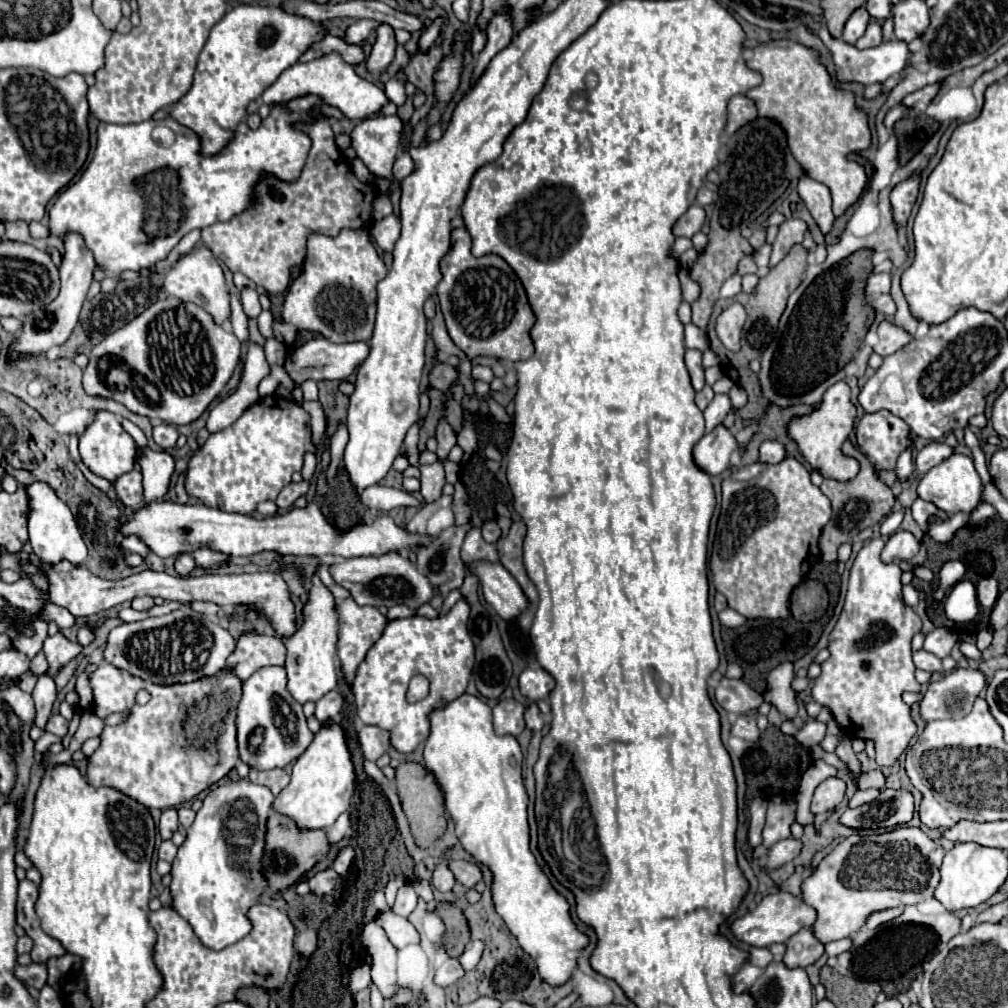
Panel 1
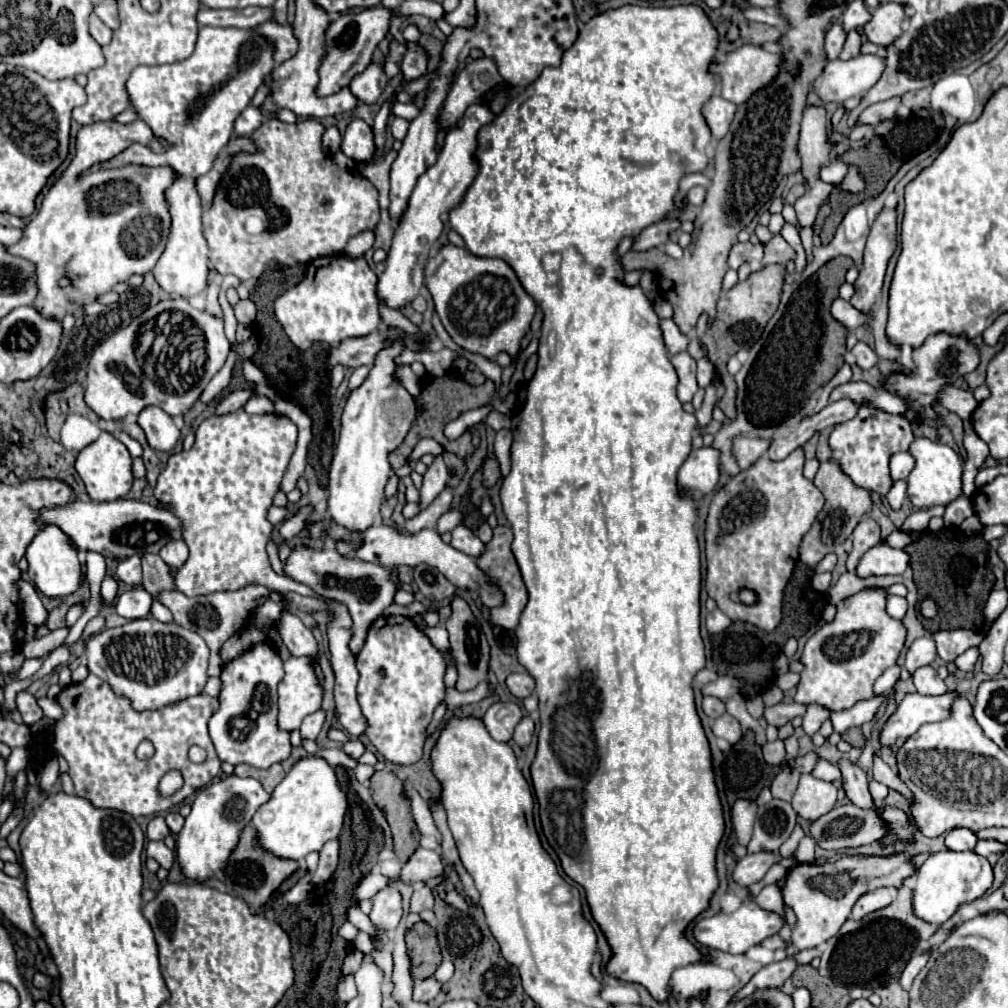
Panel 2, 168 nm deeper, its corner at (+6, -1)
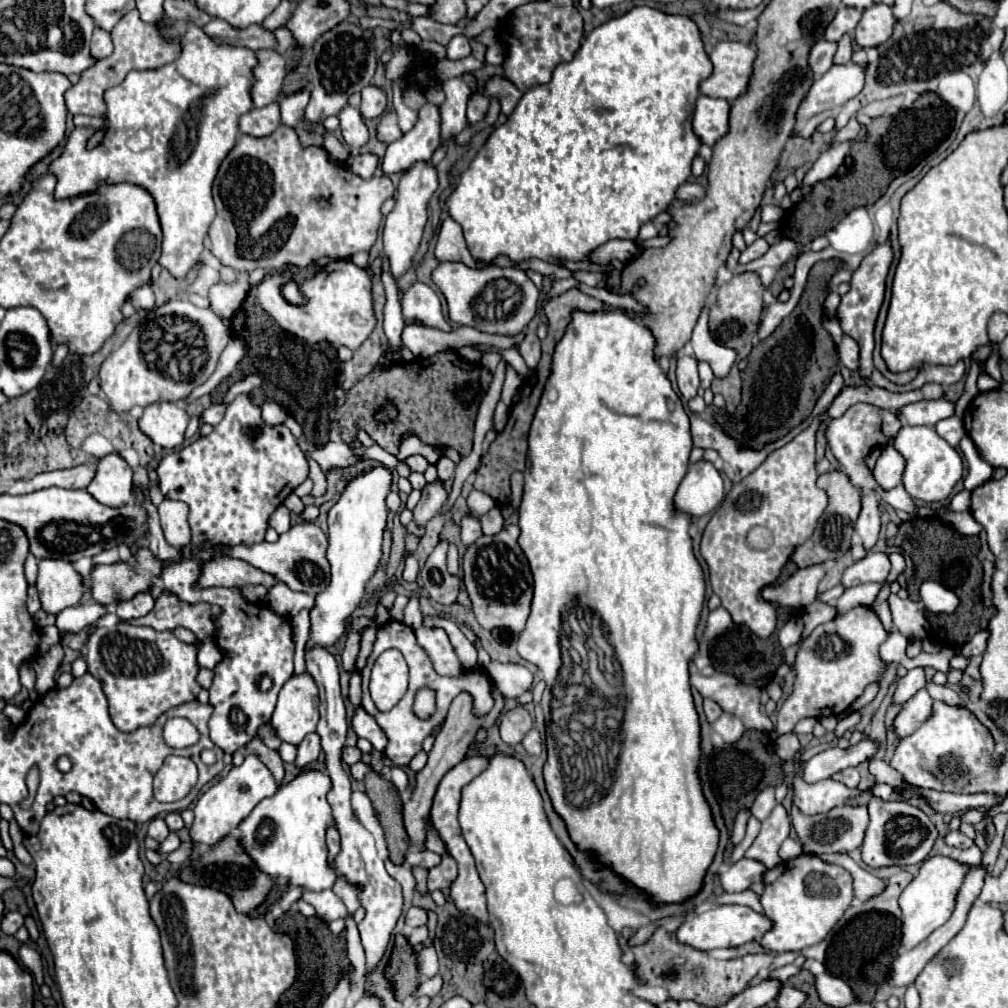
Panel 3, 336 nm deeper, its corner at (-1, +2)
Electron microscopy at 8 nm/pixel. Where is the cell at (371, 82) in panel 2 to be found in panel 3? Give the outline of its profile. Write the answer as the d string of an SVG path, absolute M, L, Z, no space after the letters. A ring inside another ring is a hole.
M365 87L361 91L361 97L363 97L363 101L361 101L361 115L365 119L375 119L375 117L379 117L385 111L387 97L385 97L385 93L381 89Z

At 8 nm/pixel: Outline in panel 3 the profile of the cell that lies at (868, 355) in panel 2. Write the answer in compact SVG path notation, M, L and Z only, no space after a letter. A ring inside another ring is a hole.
M843 335L841 343L835 347L835 351L837 351L837 357L839 357L839 363L841 363L841 365L845 365L845 367L851 369L851 371L857 371L859 345L857 345L851 337Z

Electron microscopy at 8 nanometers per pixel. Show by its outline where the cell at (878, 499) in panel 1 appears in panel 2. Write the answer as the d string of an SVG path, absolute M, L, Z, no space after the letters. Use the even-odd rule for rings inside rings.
M828 460L820 464L820 470L814 478L814 486L824 494L826 504L822 508L822 512L818 514L814 526L810 528L810 532L804 536L802 544L800 544L800 560L808 566L816 566L828 552L834 550L836 544L844 542L854 528L858 526L858 522L862 520L862 516L872 512L872 496L868 490L860 490L860 486L856 486L840 468L840 464L836 460Z

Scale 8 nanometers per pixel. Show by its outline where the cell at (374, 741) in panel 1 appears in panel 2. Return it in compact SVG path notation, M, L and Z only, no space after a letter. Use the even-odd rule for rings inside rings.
M352 738L352 740L348 740L346 744L344 744L344 748L342 748L348 756L352 756L352 758L360 758L364 752L366 752L366 748L364 748L364 744L358 740L358 738Z

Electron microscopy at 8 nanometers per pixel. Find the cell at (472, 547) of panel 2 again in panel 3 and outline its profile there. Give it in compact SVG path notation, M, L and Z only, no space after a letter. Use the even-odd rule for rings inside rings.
M471 513L463 515L461 519L461 541L465 547L469 547L471 543L475 543L475 539L479 539L483 533L481 533L481 525L479 525L479 519Z

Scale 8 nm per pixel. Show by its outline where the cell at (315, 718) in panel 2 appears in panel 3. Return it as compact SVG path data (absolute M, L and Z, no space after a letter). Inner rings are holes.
M311 733L311 735L307 735L307 739L303 739L303 743L299 745L297 757L295 757L293 765L295 765L297 769L305 769L305 767L309 767L313 761L317 761L319 753L321 753L319 735L317 735L317 733Z

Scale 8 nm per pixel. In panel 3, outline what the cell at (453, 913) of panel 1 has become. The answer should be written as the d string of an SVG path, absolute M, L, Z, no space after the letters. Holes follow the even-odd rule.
M403 935L395 937L395 947L383 973L393 987L397 1001L403 1001L405 997L411 997L417 991L419 971L415 967L415 953L407 945L407 939Z

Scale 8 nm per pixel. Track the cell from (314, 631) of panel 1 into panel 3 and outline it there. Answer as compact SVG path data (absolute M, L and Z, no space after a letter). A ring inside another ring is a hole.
M303 673L303 675L291 677L283 685L283 689L279 691L279 701L277 701L277 707L271 717L279 739L285 743L291 743L291 745L299 745L305 739L305 735L315 731L315 727L319 723L319 709L317 707L319 707L319 691L317 691L311 675Z

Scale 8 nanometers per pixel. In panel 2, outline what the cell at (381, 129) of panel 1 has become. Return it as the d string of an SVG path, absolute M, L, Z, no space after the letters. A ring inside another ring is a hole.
M352 120L342 136L342 152L354 162L376 160L374 130L364 120Z

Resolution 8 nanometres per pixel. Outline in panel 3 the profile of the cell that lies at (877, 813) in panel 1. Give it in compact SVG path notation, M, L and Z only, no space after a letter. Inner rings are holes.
M843 805L843 807L831 809L825 815L803 815L801 811L791 809L789 817L791 817L791 825L795 829L797 841L801 841L801 845L803 845L803 853L815 853L815 855L853 851L853 849L861 847L863 835L867 829L867 807Z

